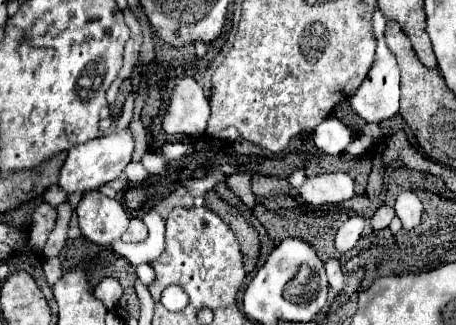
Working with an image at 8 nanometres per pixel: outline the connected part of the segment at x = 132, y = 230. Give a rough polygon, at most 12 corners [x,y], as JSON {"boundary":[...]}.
{"boundary":[[140,218],[130,220],[124,242],[142,242],[148,236]]}

